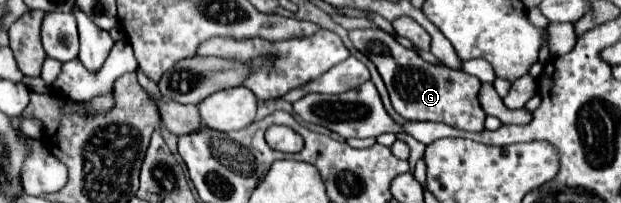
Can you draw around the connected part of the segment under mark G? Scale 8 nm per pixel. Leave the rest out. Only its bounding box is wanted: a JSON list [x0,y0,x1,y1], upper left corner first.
[349,28,485,132]

